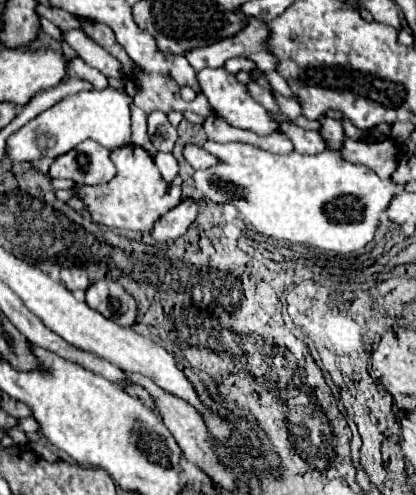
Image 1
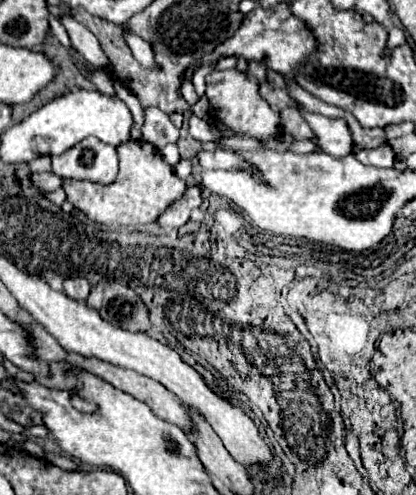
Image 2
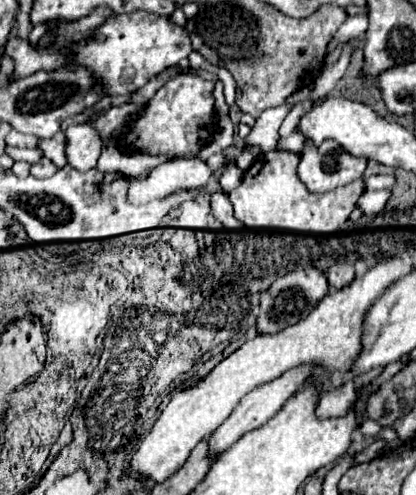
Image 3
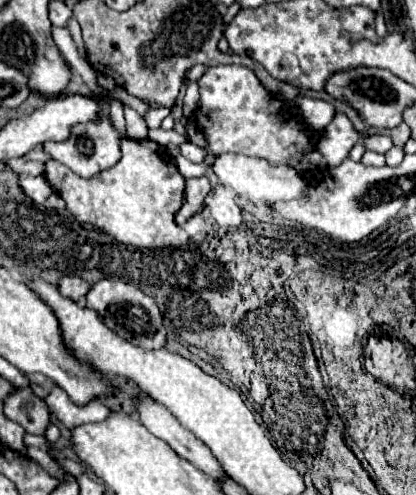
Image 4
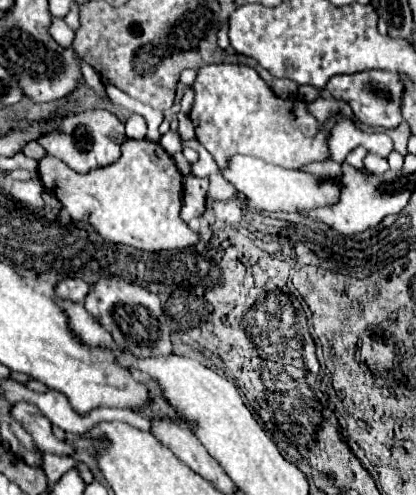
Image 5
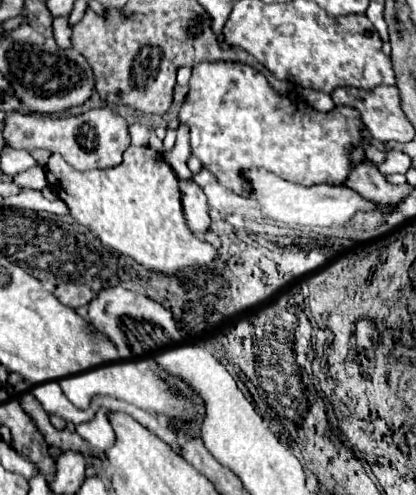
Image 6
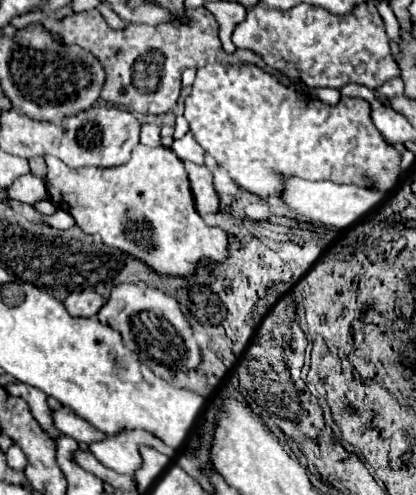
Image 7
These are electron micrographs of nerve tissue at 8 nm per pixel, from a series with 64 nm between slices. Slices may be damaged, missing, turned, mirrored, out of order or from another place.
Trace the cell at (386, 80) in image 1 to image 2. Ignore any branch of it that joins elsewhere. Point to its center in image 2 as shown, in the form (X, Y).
(350, 70)

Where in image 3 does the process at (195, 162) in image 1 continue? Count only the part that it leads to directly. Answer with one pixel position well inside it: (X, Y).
(187, 173)

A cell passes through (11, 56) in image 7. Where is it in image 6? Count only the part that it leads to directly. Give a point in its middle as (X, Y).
(47, 80)

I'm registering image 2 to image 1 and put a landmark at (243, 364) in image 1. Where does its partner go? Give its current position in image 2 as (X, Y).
(242, 362)

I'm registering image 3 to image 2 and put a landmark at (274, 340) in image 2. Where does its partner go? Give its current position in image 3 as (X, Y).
(140, 333)

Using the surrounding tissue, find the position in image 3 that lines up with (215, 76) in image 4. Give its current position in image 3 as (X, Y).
(200, 84)

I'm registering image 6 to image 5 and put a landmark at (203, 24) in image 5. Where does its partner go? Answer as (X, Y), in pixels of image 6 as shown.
(204, 20)

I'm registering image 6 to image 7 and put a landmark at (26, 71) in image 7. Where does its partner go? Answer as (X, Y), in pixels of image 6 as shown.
(27, 71)

